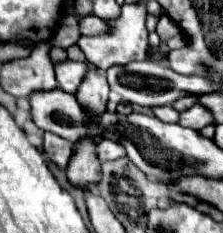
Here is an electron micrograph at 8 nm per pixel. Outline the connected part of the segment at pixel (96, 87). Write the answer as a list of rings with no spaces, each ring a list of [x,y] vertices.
[[[88,70],[84,76],[84,82],[76,90],[76,98],[88,106],[88,110],[106,110],[108,102],[108,84],[104,84],[104,72]]]

